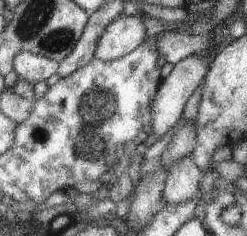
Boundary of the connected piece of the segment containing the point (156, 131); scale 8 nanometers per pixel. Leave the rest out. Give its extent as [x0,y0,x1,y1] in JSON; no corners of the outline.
[152,56,208,142]

